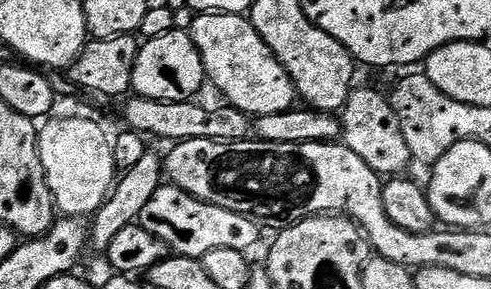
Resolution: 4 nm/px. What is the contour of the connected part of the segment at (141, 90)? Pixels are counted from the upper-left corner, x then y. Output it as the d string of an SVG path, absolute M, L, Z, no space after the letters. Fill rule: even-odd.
M173 28L167 35L150 37L138 48L132 87L136 96L156 101L191 101L206 81L203 59L192 36L180 33L180 28Z

